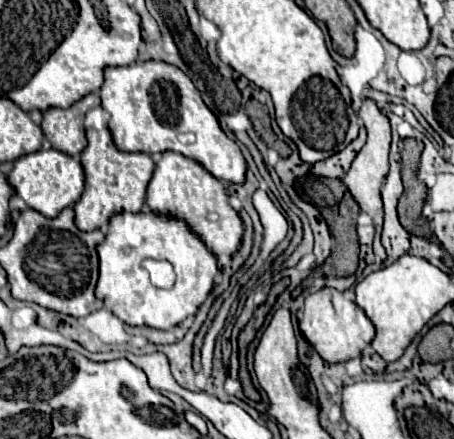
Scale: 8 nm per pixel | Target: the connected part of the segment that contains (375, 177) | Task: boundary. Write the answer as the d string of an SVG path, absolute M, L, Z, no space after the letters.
M364 100L358 116L364 120L366 132L368 132L368 140L364 144L364 148L358 152L358 156L354 158L350 170L346 172L346 176L342 178L342 182L348 186L350 194L354 196L354 200L358 202L358 206L362 208L362 212L370 214L374 218L374 226L376 226L376 238L374 238L374 254L378 260L386 260L386 250L380 244L380 230L382 230L382 198L380 198L380 188L384 184L384 178L388 174L388 150L390 150L390 122L388 118L378 110L378 106L372 100Z

